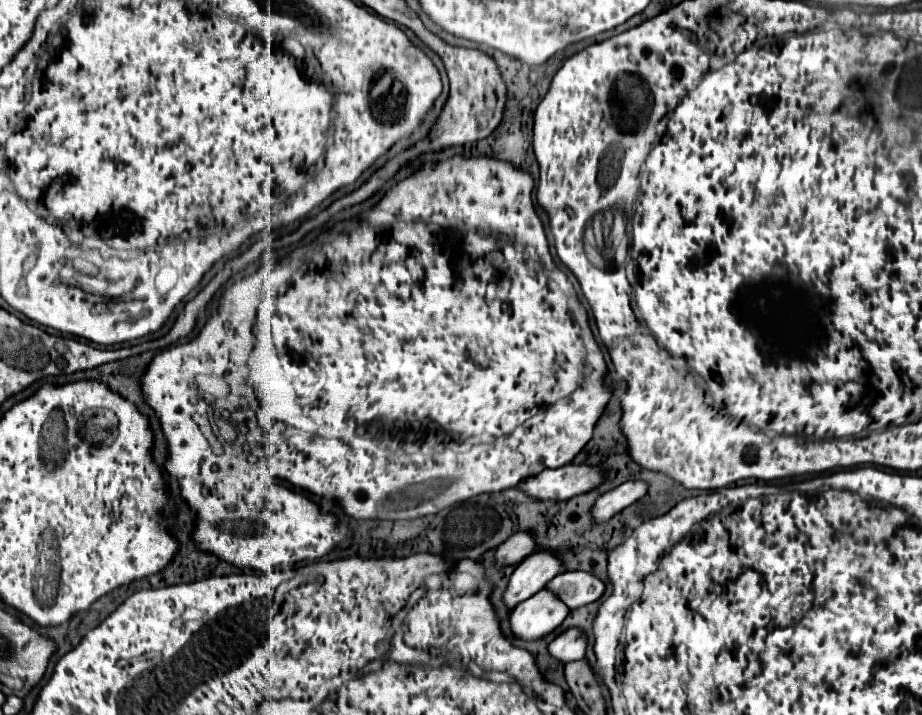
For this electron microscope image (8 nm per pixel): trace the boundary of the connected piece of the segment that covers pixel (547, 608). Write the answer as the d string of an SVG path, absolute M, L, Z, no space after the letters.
M547 588L517 604L511 614L511 630L521 640L537 640L553 632L569 614L569 608Z

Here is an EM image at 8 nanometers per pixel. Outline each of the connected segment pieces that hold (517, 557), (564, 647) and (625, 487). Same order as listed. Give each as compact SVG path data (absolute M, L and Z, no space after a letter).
M529 530L525 532L515 532L505 544L501 544L495 552L495 562L497 566L507 566L507 564L519 564L523 558L535 552L535 538Z
M579 628L565 630L549 644L551 656L561 660L563 664L573 662L573 660L581 660L585 656L585 650L587 650L587 634Z
M629 480L621 486L617 486L615 490L603 494L597 504L593 506L593 518L597 522L605 522L609 520L613 514L621 512L623 508L631 506L633 502L637 502L639 498L643 498L647 494L647 482L643 480Z

